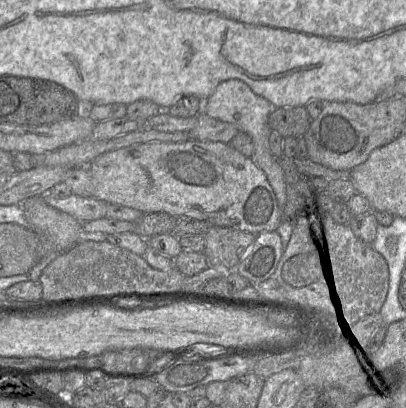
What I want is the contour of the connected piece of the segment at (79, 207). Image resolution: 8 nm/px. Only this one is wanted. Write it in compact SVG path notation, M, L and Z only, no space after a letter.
M49 194L42 196L50 206L73 216L81 222L105 218L107 213L107 202L94 197L74 194L66 198L54 198Z

